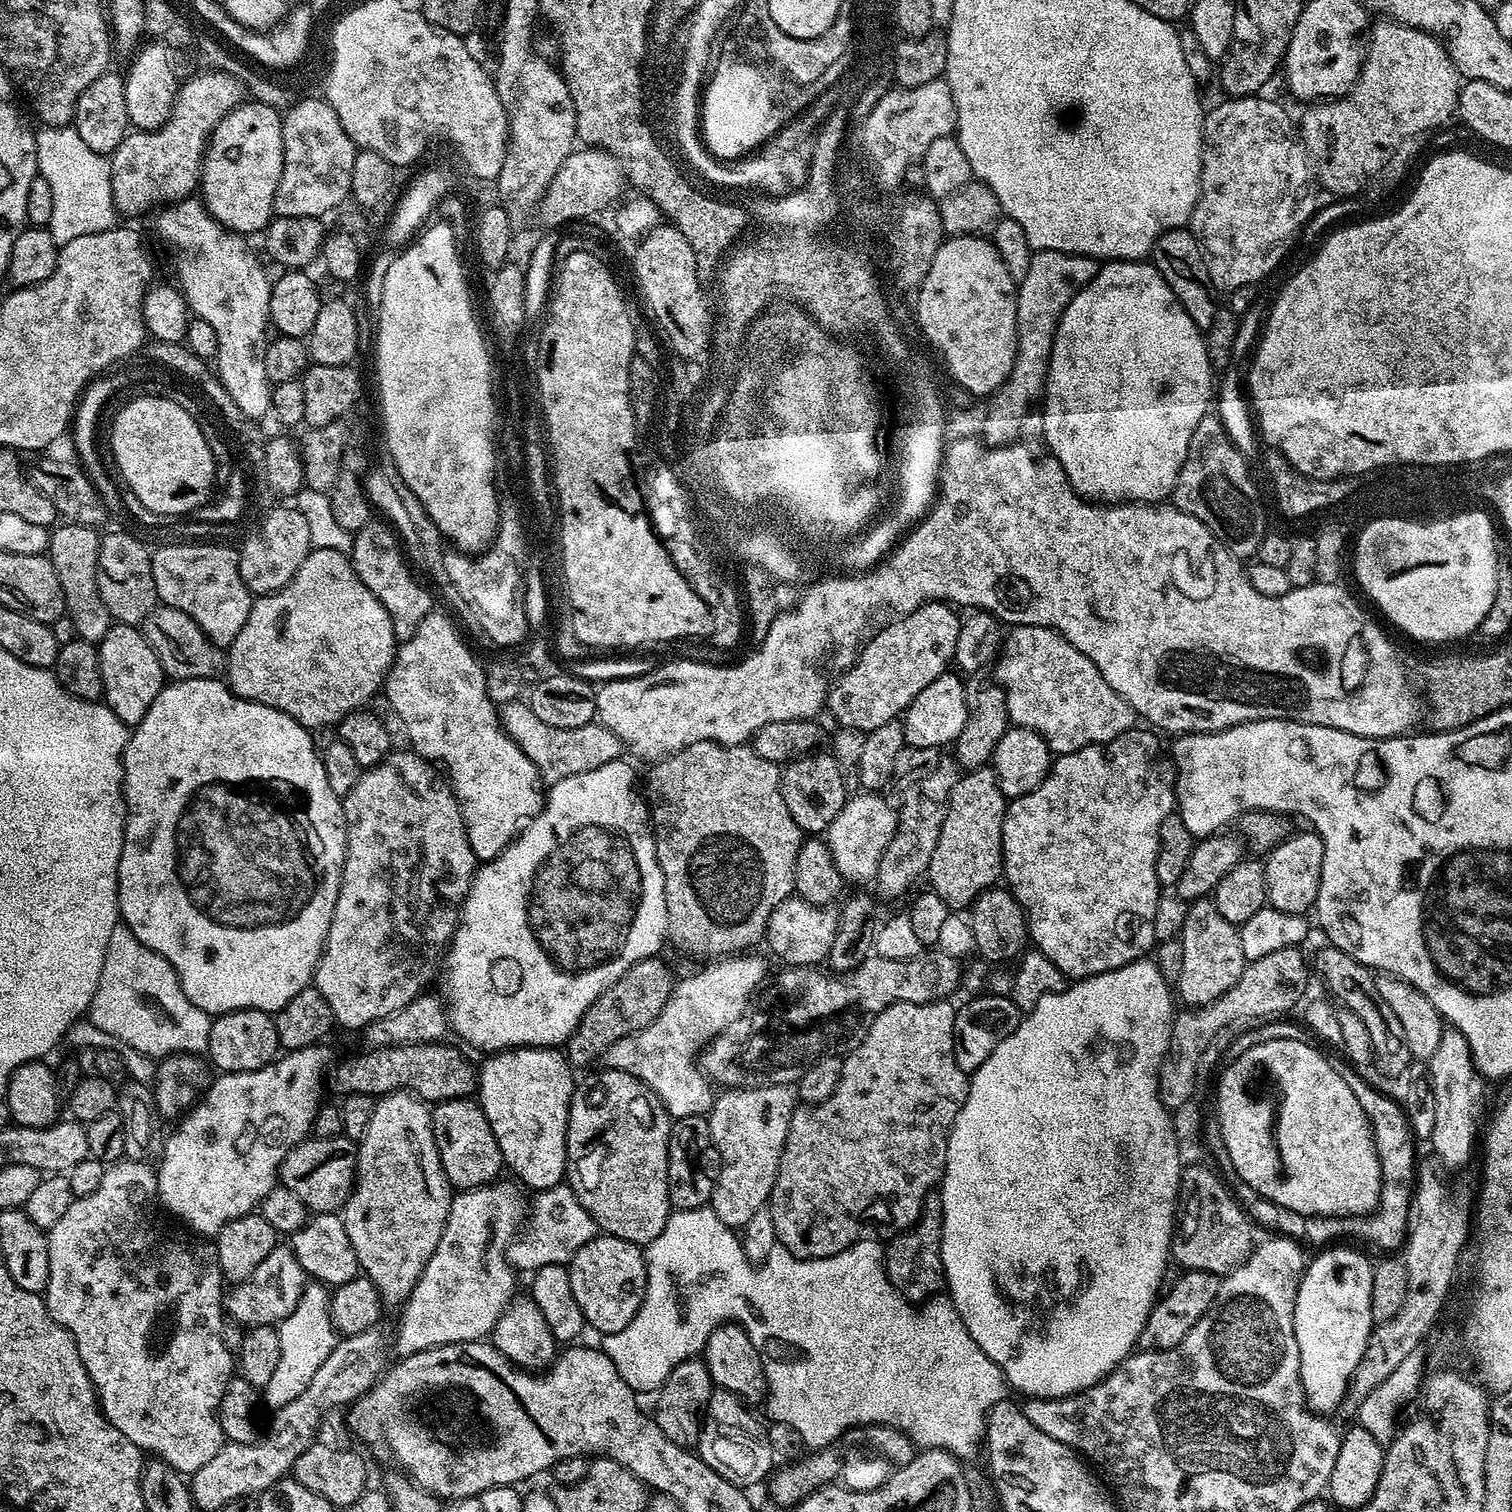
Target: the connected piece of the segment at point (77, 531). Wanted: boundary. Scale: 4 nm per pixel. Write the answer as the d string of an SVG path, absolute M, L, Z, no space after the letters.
M64 522L51 529L47 550L54 574L58 574L58 583L62 585L64 611L70 622L74 622L77 637L94 645L99 645L100 640L106 638L114 623L110 610L106 610L106 602L102 602L98 586L100 538L101 533L95 528Z

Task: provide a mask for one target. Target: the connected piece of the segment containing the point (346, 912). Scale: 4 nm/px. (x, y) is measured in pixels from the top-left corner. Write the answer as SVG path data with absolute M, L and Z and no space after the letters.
M393 750L380 764L361 771L358 782L354 782L354 790L343 797L344 805L344 834L346 847L344 849L344 872L340 875L338 902L334 906L334 914L330 922L328 937L324 943L324 952L316 964L314 986L326 998L332 1011L333 1021L344 1028L363 1030L376 1020L386 1018L390 1013L405 1008L414 1002L416 996L425 991L424 988L432 979L437 979L446 959L448 946L456 932L456 925L461 923L464 895L470 890L472 878L476 875L478 861L474 850L470 850L470 838L466 838L466 826L460 813L456 796L448 787L445 777L429 761L423 760L411 750Z

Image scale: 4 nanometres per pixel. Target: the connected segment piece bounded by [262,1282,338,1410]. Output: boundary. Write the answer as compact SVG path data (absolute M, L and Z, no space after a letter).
M318 1282L309 1283L304 1288L298 1306L279 1324L277 1332L282 1345L282 1357L279 1359L277 1369L274 1370L273 1377L262 1392L263 1403L270 1410L281 1408L287 1402L298 1398L338 1342L338 1333L332 1321L329 1289Z

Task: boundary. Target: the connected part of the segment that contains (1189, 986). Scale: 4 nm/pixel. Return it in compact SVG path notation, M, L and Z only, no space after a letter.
M1201 898L1189 903L1186 922L1178 937L1183 949L1182 974L1178 983L1178 996L1188 1006L1209 1004L1218 999L1238 978L1242 978L1245 966L1242 954L1240 930L1237 925L1226 922L1222 914L1218 914L1215 899Z

